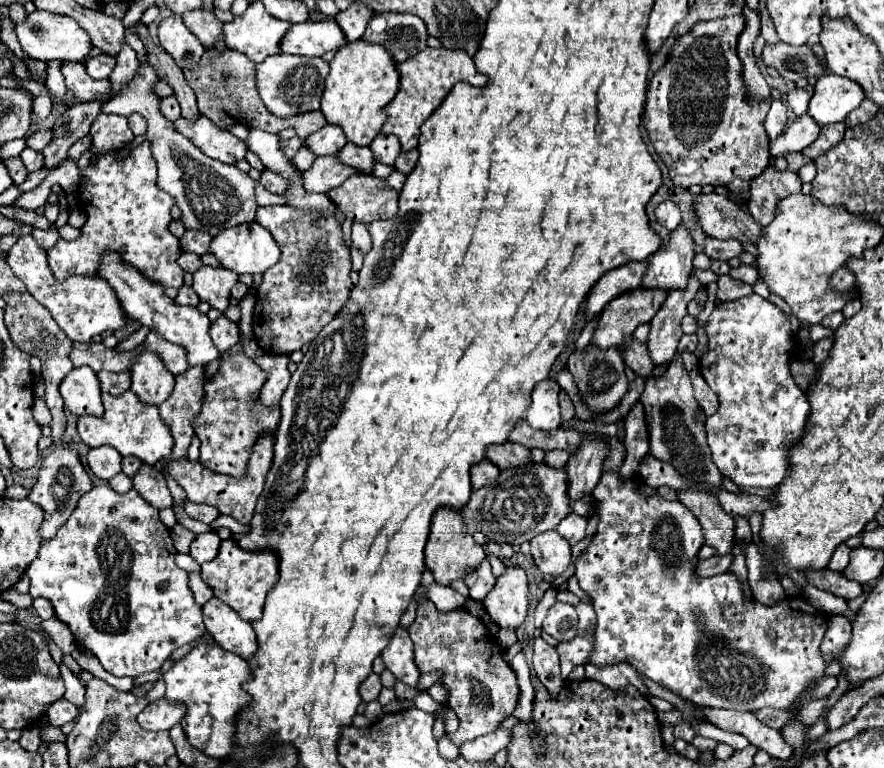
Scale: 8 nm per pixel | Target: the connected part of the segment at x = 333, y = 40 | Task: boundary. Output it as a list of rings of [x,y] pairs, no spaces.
[[[332,19],[318,23],[296,23],[284,37],[284,53],[304,55],[304,57],[322,57],[328,51],[338,51],[348,45],[344,31]]]

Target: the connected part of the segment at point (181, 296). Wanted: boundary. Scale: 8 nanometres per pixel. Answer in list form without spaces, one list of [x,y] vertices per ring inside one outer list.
[[[180,287],[178,297],[174,301],[176,301],[176,305],[192,305],[192,307],[196,307],[200,303],[200,299],[196,297],[196,293],[190,287]]]

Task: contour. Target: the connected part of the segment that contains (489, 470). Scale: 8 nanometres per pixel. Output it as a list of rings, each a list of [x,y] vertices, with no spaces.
[[[486,459],[480,465],[476,465],[476,469],[472,469],[472,487],[480,489],[488,483],[494,483],[498,475],[500,475],[500,469],[496,465],[492,465],[492,461]]]

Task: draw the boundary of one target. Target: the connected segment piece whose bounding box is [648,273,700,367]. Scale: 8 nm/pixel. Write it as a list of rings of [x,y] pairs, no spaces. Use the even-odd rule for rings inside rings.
[[[690,273],[686,289],[672,291],[668,299],[664,301],[662,309],[652,319],[652,329],[648,337],[648,351],[652,357],[652,363],[666,365],[676,353],[678,341],[684,335],[680,329],[680,321],[686,315],[686,305],[694,299],[696,291],[700,289],[700,281],[694,273]]]

